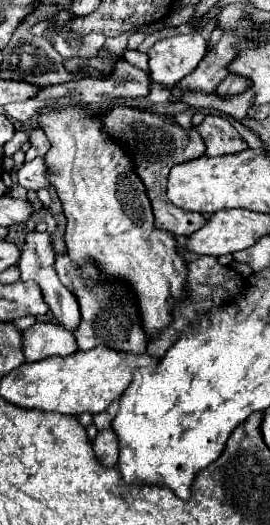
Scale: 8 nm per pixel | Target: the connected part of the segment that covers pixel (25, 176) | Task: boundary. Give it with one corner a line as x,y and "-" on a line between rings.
35,158
31,162
25,162
19,172
17,172
19,184
27,190
41,190
41,188
49,188
49,182
45,178
45,162
43,158

